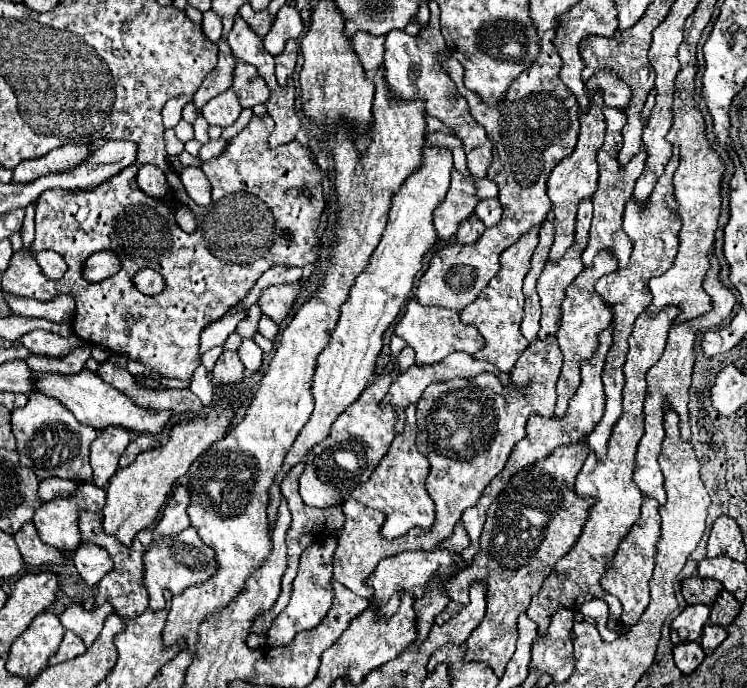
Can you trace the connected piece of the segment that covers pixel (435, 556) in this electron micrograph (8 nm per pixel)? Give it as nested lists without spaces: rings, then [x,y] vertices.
[[[439,549],[437,551],[403,551],[395,557],[383,559],[369,579],[371,587],[375,589],[373,601],[379,603],[379,615],[387,617],[399,609],[401,591],[411,591],[416,598],[422,598],[426,593],[429,581],[437,577],[439,567],[443,565],[457,567],[457,563],[459,563],[459,555],[449,553],[449,551],[439,551]]]

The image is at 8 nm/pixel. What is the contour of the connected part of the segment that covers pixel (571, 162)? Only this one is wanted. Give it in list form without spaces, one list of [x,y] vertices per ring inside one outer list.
[[[595,93],[595,99],[591,101],[589,109],[579,113],[579,123],[581,123],[581,131],[579,131],[579,141],[575,151],[565,157],[551,173],[549,181],[547,181],[547,195],[553,203],[553,211],[555,211],[555,241],[549,253],[549,259],[561,259],[561,255],[571,247],[573,241],[573,233],[575,233],[575,215],[577,215],[577,205],[581,199],[591,197],[593,191],[597,189],[597,151],[603,145],[603,137],[605,137],[605,123],[603,123],[603,111],[601,111],[601,93]]]

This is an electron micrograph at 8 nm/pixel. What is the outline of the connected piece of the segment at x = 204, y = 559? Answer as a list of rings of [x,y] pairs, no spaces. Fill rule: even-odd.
[[[189,527],[173,537],[161,537],[159,541],[151,543],[145,551],[145,587],[149,591],[149,607],[159,611],[165,607],[165,597],[161,595],[163,589],[169,589],[173,595],[179,595],[183,589],[203,583],[215,573],[215,553],[201,543],[195,527]]]

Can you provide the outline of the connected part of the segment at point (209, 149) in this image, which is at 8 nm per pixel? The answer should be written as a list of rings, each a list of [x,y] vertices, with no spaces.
[[[219,137],[217,141],[209,141],[209,143],[205,143],[205,145],[201,147],[201,153],[199,153],[201,161],[207,161],[207,159],[213,159],[213,157],[219,157],[219,155],[223,153],[225,145],[227,145],[227,141],[225,141],[223,137]]]

